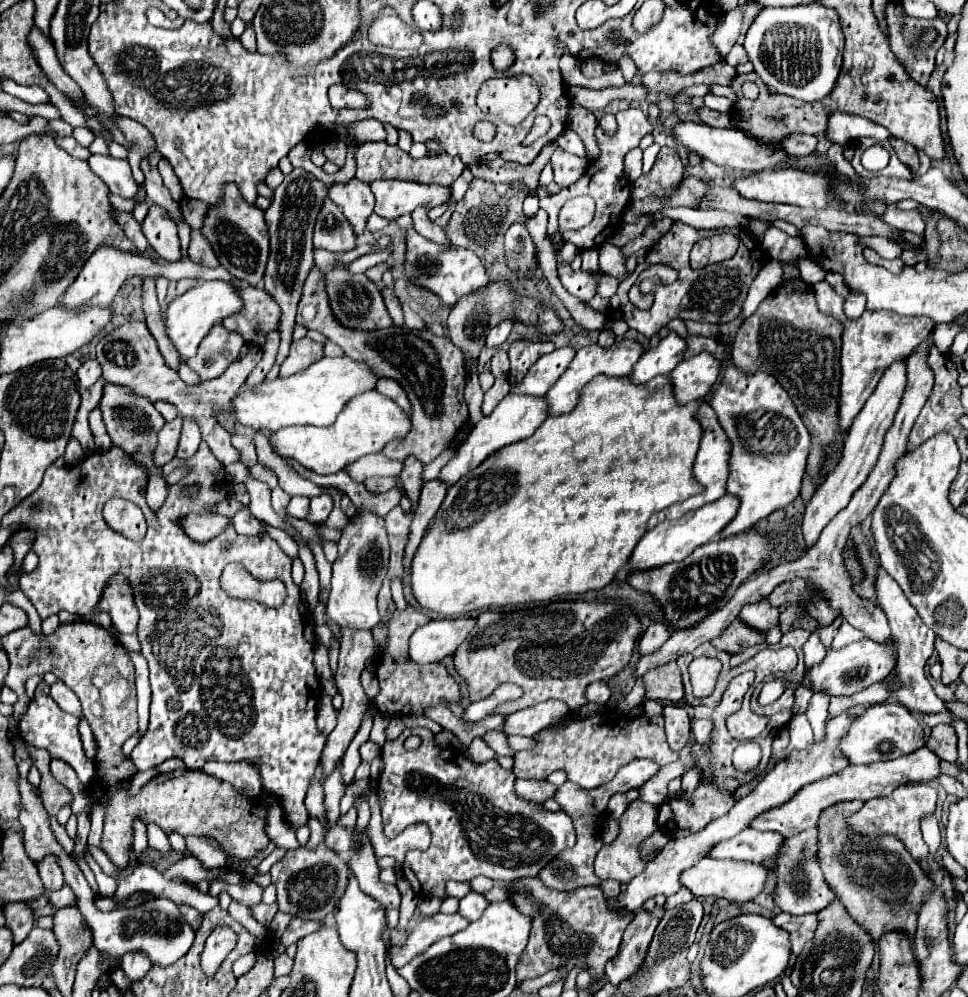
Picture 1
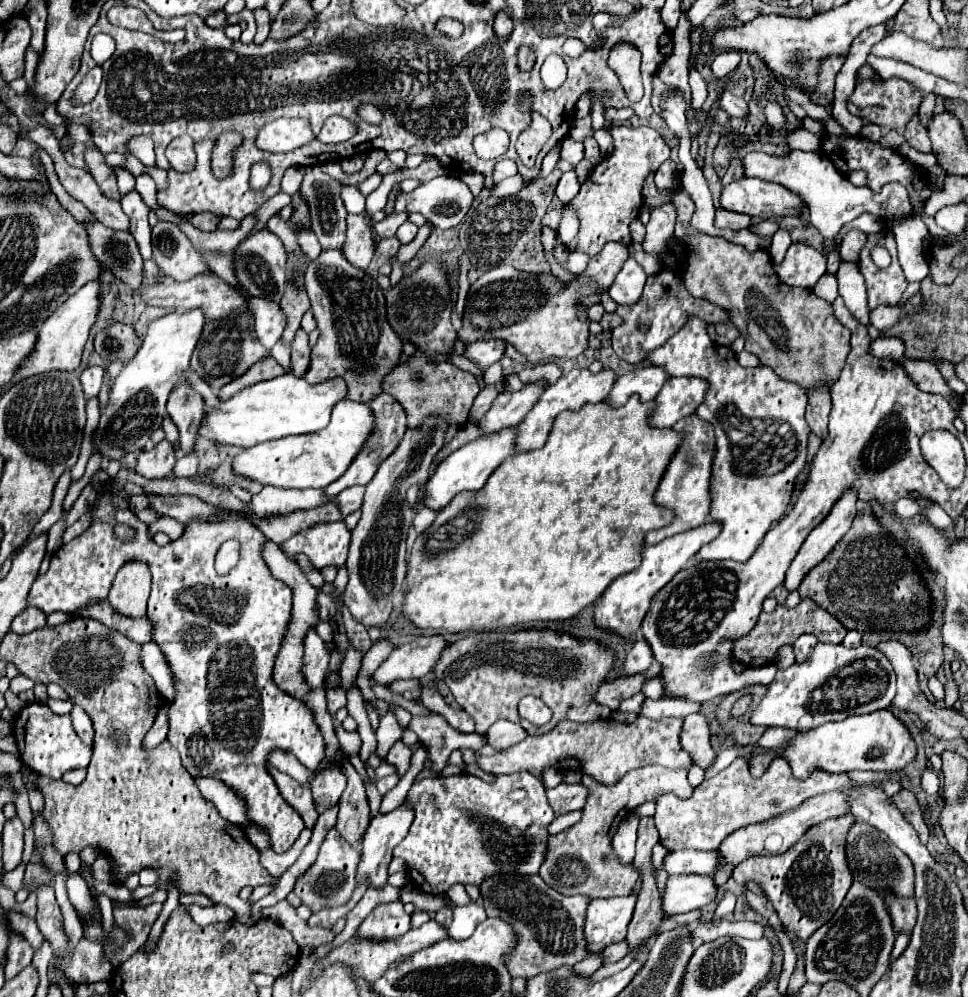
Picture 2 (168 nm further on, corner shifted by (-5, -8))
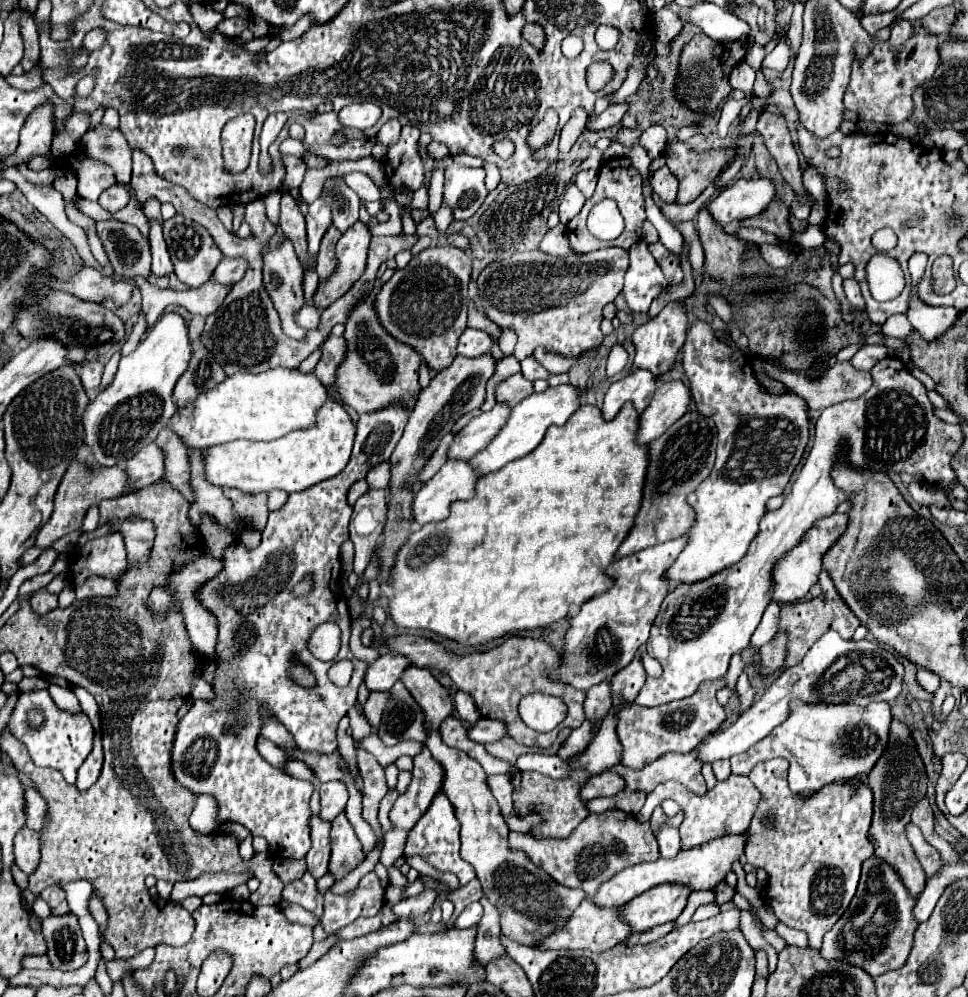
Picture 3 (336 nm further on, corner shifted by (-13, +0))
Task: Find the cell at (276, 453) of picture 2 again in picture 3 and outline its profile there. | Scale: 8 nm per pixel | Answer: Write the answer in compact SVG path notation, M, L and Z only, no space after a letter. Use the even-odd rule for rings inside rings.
M328 398L316 412L316 422L310 428L294 430L272 442L228 442L202 450L202 464L206 480L214 486L236 488L244 494L260 494L270 490L284 490L286 494L302 492L322 480L328 480L344 470L352 454L356 428L336 400Z

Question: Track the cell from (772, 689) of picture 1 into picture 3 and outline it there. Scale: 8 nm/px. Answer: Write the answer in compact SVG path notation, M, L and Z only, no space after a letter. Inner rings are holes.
M832 630L808 650L798 666L786 668L772 682L766 694L738 718L738 722L728 726L724 732L704 738L696 748L696 758L702 764L712 764L716 760L732 758L746 752L750 746L768 736L774 726L784 722L788 714L788 702L792 698L804 698L804 702L850 702L858 706L866 706L868 702L892 700L900 696L902 674L902 664L886 646L868 640L844 642L844 638L840 638L840 634Z

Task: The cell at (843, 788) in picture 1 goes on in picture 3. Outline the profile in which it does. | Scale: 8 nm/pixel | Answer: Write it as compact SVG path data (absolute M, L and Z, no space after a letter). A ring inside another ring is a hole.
M740 834L736 838L728 836L728 838L718 838L712 842L706 842L704 846L696 846L694 850L684 850L680 854L676 854L674 858L658 858L656 862L644 862L644 864L636 864L630 866L622 872L618 872L614 878L610 878L608 882L604 882L594 896L586 894L584 900L592 902L598 908L616 908L622 906L626 902L630 902L632 898L640 896L642 892L660 886L660 884L678 884L684 886L692 892L696 890L712 890L714 884L718 884L720 880L724 880L726 872L730 872L730 866L734 860L738 860L744 852L746 846L746 834Z

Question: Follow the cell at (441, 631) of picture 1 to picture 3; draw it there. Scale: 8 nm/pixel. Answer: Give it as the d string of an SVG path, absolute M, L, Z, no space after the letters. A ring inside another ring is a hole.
M400 654L380 656L374 664L368 666L366 680L364 680L366 688L370 692L388 692L392 684L400 678L400 670L404 670L404 666L410 666L410 662Z

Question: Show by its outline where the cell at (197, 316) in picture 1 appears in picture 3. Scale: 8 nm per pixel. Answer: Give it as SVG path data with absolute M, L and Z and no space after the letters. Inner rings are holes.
M164 314L148 330L148 338L132 354L122 356L114 380L88 402L82 416L84 442L92 448L98 466L124 464L156 440L176 410L172 390L180 374L188 368L190 354L186 322L178 314Z

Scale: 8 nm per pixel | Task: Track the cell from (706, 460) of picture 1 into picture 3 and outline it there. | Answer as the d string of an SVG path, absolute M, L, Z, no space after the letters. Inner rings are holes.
M686 412L680 420L676 420L656 442L648 446L650 462L646 470L642 506L634 518L634 526L616 552L616 560L636 554L644 548L674 540L688 532L692 526L692 508L686 504L686 496L698 488L698 484L708 478L714 466L716 452L716 428L712 418L704 418L698 412Z

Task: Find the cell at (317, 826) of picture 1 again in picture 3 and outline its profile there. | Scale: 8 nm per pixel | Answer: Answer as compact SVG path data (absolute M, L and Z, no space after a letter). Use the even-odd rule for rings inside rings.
M258 736L258 740L256 740L256 748L258 748L260 756L262 756L268 764L272 764L274 768L280 768L280 766L286 764L286 756L282 754L282 750L280 750L274 742L266 740L264 736Z

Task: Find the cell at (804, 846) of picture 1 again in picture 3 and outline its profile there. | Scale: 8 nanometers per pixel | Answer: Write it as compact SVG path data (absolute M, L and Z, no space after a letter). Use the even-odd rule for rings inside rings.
M772 758L766 762L758 762L748 778L760 790L762 800L756 808L756 814L748 826L748 862L756 868L768 872L766 886L766 902L772 908L774 916L790 928L802 930L808 934L808 948L820 950L824 934L838 922L838 918L846 912L850 900L856 894L856 886L860 880L860 868L866 858L872 856L874 848L868 840L868 826L872 820L872 790L864 782L848 780L844 784L824 786L820 792L808 798L798 798L788 788L788 760ZM766 812L774 812L774 826L762 826L760 820Z

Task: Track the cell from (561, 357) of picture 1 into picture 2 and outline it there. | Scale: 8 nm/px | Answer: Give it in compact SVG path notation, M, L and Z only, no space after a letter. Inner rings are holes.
M540 380L540 382L526 384L518 392L502 392L498 400L492 404L492 408L488 410L488 414L482 418L480 422L482 432L490 434L500 428L518 426L524 420L524 416L534 408L534 404L540 400L546 386L548 382Z

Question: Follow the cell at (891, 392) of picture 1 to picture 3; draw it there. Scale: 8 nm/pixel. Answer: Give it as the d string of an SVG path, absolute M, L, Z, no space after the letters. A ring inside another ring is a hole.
M832 514L828 518L816 520L814 526L800 538L800 542L790 548L772 568L772 580L774 580L774 592L772 602L778 604L792 604L802 600L808 590L818 582L818 574L822 570L822 556L828 552L828 548L836 542L836 538L844 532L844 526L848 522L846 514Z

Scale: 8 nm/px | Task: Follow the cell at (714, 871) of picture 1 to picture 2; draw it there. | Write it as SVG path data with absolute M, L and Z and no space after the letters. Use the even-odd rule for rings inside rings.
M670 876L662 898L664 916L700 910L714 902L718 886L712 876Z

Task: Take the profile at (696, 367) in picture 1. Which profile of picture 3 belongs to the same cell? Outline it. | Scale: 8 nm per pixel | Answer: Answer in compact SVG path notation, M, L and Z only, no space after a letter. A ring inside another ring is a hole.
M666 382L658 384L652 402L638 418L638 434L636 444L646 446L652 440L660 438L664 430L668 430L684 412L688 412L690 390L682 382Z

